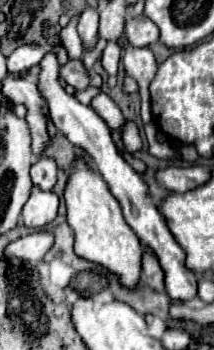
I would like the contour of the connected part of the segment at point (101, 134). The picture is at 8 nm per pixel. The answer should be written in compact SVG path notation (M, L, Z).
M48 51L42 57L42 61L40 61L40 71L36 75L36 85L38 85L38 91L40 91L42 99L48 105L48 117L50 117L50 121L56 125L56 129L60 133L64 133L68 137L70 143L82 147L92 157L96 169L100 171L100 175L108 183L108 187L110 187L112 195L116 197L116 201L120 203L122 215L124 215L126 223L134 229L134 233L138 235L140 243L146 245L146 247L150 247L156 253L156 257L160 261L160 267L164 271L164 285L166 285L168 297L172 301L186 301L186 299L194 297L196 295L196 287L198 287L198 277L196 277L196 273L192 273L190 269L186 269L186 265L184 265L186 253L178 245L178 241L174 239L174 235L170 233L170 229L166 225L166 219L160 213L160 209L152 203L152 197L148 193L148 185L122 159L122 155L118 153L118 149L116 149L116 145L112 141L112 135L110 135L108 125L88 105L78 103L70 93L64 91L64 87L58 81L60 79L58 71L60 71L60 65L58 65L56 53L54 51Z

